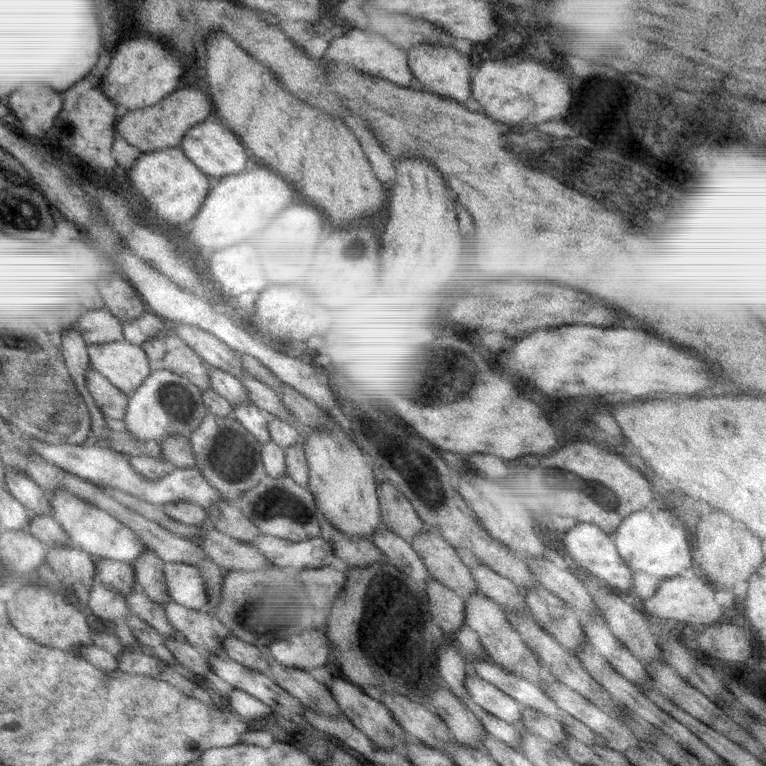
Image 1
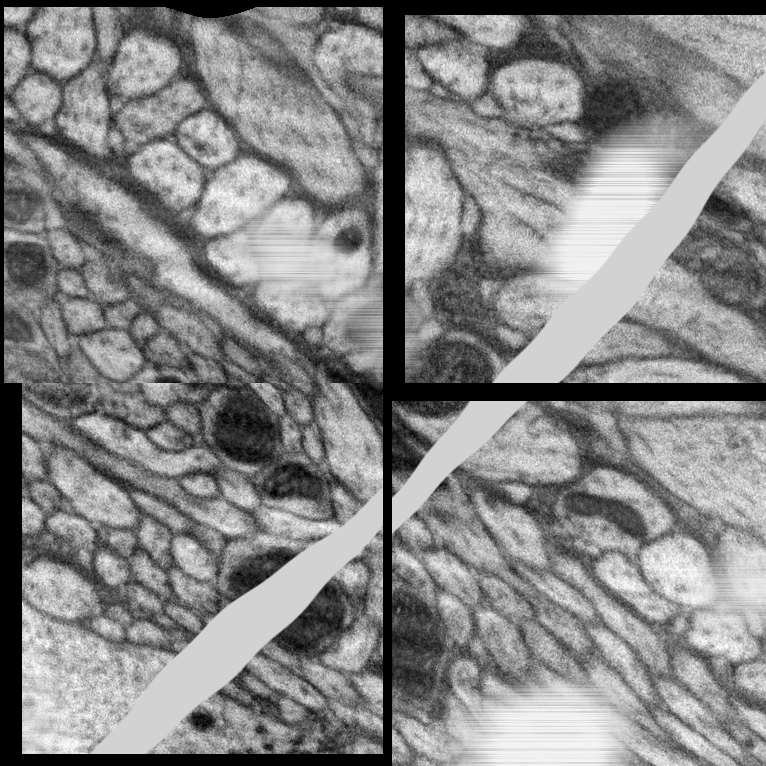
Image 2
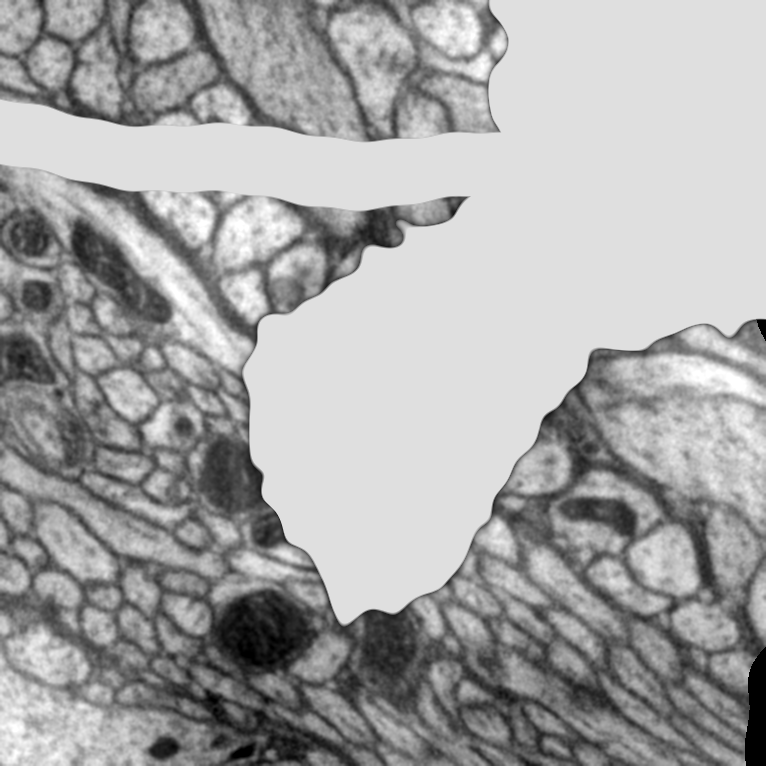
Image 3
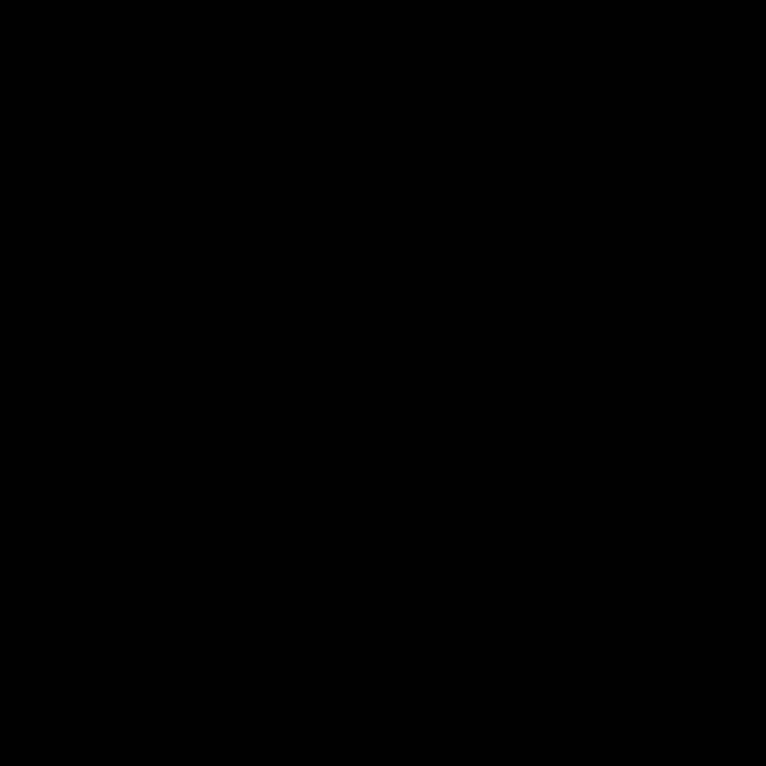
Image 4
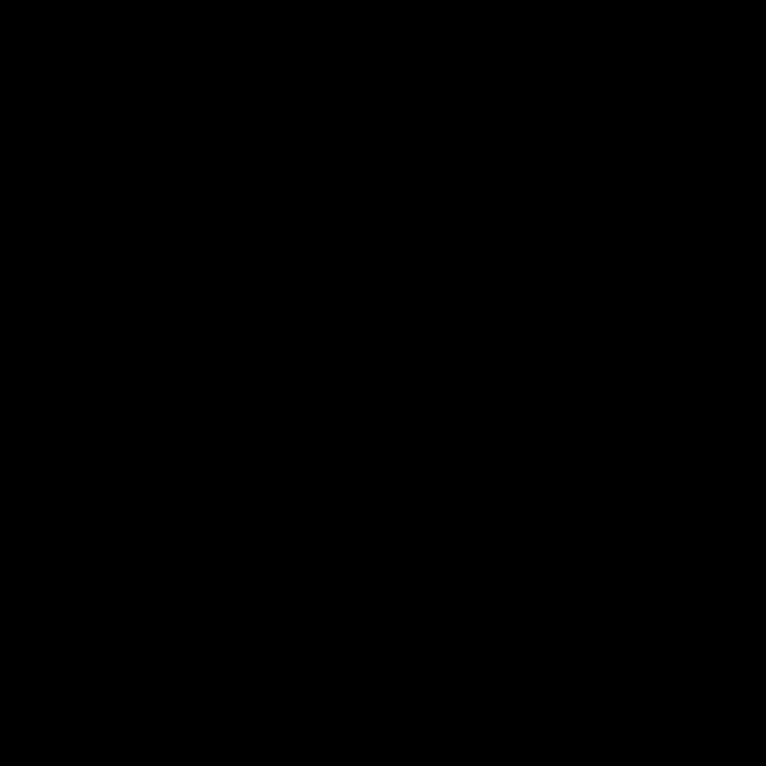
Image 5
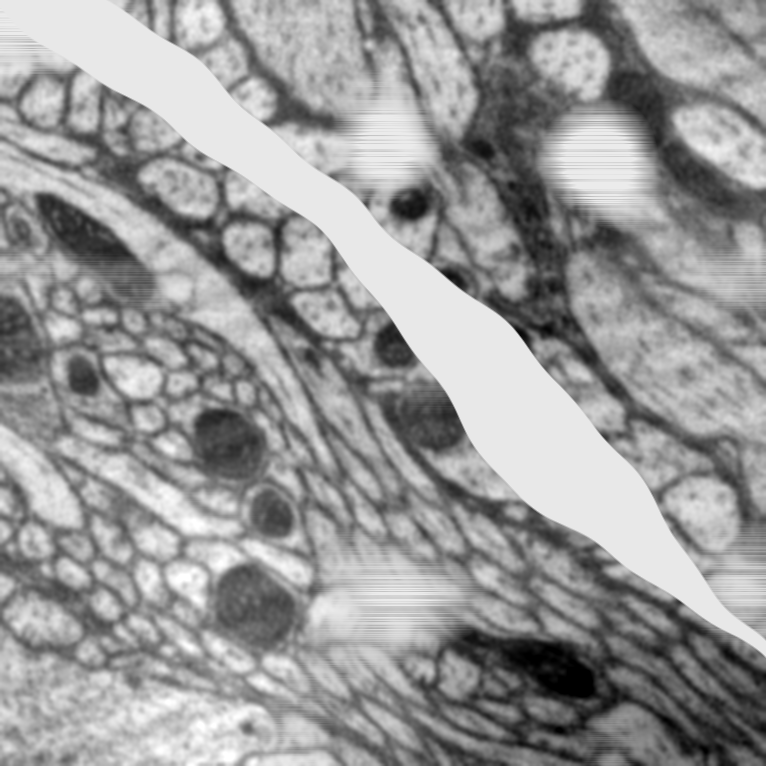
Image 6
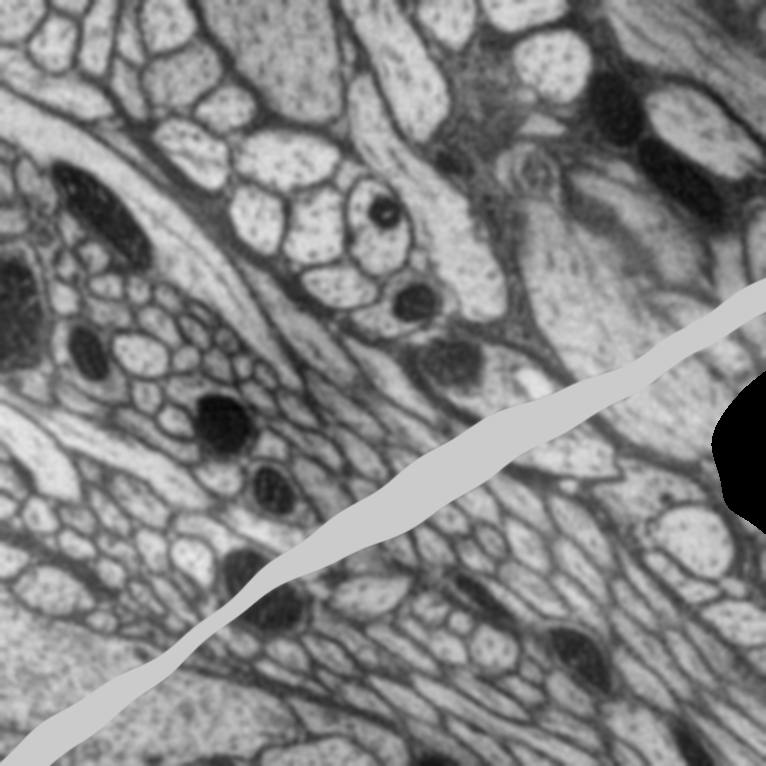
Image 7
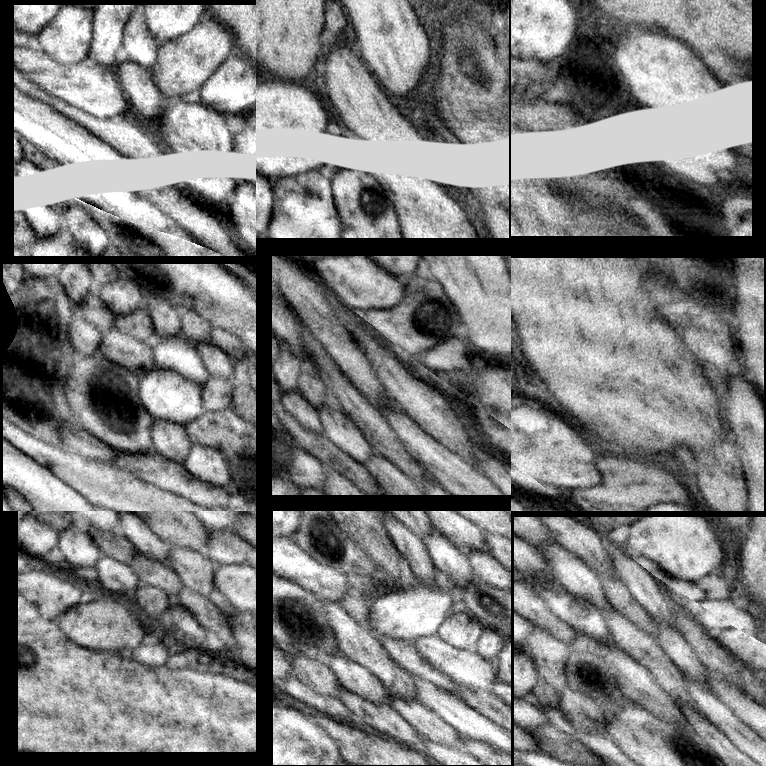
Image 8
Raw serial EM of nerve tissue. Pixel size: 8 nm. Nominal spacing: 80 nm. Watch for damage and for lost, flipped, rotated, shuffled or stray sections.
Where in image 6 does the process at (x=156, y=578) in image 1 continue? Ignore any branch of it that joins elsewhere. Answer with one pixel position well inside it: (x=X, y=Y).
(x=113, y=541)

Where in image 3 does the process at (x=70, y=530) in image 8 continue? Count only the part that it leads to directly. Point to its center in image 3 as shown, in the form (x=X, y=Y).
(x=48, y=586)

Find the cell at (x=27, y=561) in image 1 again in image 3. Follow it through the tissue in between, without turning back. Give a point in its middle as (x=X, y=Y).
(x=7, y=574)

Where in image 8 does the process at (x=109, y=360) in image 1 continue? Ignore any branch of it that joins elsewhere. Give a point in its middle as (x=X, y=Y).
(x=166, y=396)

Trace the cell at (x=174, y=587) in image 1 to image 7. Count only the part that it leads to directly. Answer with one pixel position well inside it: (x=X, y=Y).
(x=196, y=560)

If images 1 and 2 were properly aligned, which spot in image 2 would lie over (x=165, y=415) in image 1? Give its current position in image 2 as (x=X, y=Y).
(x=173, y=390)

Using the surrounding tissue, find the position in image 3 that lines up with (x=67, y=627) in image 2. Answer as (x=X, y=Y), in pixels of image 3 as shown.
(x=55, y=698)

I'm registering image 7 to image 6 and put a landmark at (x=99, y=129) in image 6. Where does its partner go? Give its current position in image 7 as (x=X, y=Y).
(x=106, y=82)

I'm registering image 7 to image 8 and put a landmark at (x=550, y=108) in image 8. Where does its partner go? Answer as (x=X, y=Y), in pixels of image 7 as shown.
(x=575, y=146)

